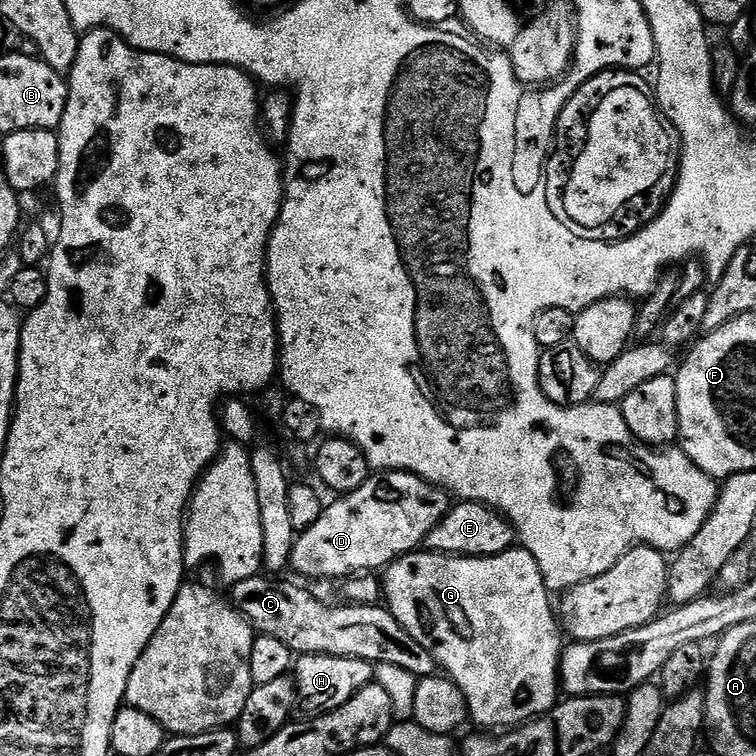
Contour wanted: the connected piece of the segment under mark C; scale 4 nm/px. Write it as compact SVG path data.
M257 574L231 585L231 603L259 635L278 638L278 642L286 642L291 652L302 656L322 654L358 658L373 666L389 664L401 667L417 678L437 675L438 665L430 650L421 646L387 607L345 603L344 608L327 608L310 589L280 579L284 578Z

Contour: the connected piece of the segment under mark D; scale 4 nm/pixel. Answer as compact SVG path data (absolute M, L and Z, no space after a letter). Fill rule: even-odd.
M387 470L377 471L368 480L363 482L362 486L358 487L358 489L344 495L337 495L334 500L336 501L333 504L331 501L325 507L322 518L318 518L318 522L314 522L314 526L310 526L296 537L296 545L292 548L292 563L290 568L291 571L296 571L300 576L309 576L312 580L320 580L325 576L328 580L336 580L339 576L351 578L357 574L367 573L369 570L376 570L372 568L380 568L379 570L387 569L388 565L393 564L399 556L405 556L407 552L417 551L427 541L430 530L434 530L434 526L438 526L438 522L442 522L442 518L447 514L450 507L449 493L439 488L436 484L431 484L429 480L424 480L412 472L390 472Z

